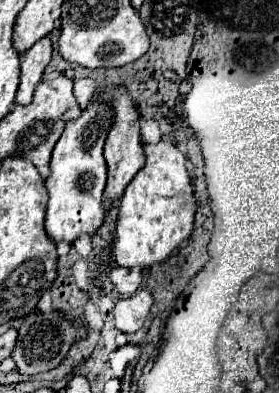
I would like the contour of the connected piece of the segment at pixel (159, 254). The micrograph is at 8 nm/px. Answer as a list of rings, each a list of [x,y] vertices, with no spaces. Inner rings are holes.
[[[158,141],[144,145],[146,163],[136,177],[124,189],[118,205],[116,239],[112,243],[114,261],[120,267],[150,267],[164,261],[174,247],[186,241],[192,233],[194,223],[194,191],[186,171],[186,157],[172,141]]]

